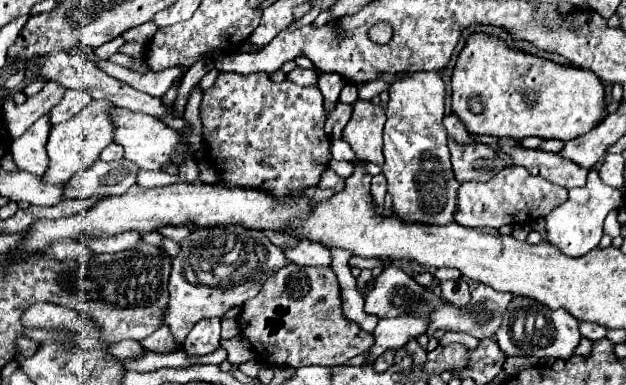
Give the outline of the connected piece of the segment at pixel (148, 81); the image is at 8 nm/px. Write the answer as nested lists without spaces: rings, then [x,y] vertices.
[[[98,60],[96,66],[100,70],[104,70],[106,74],[112,74],[114,78],[126,82],[128,86],[132,86],[144,94],[156,96],[156,98],[164,96],[168,92],[168,88],[172,86],[172,82],[176,78],[180,78],[180,74],[182,74],[182,68],[168,68],[162,72],[136,72],[136,70],[112,64],[110,60]]]

